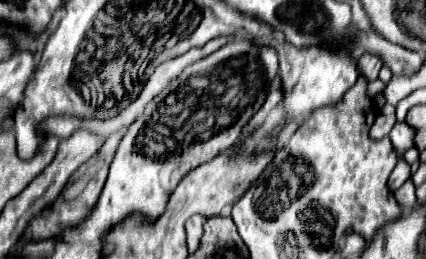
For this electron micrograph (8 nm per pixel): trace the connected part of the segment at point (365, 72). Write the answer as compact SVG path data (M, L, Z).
M362 54L356 60L356 66L358 66L360 76L364 76L368 82L372 82L372 80L378 78L378 72L382 68L382 60L378 56L374 56L374 54Z

